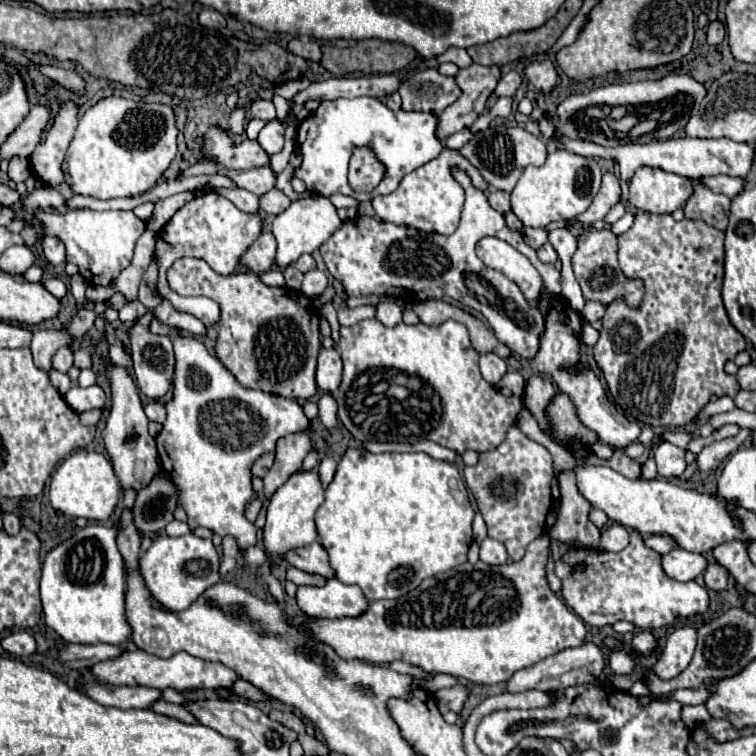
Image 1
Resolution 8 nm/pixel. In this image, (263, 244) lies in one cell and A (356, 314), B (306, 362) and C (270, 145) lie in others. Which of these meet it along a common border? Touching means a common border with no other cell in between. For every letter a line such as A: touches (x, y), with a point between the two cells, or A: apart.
A: apart
B: touches (251, 270)
C: apart

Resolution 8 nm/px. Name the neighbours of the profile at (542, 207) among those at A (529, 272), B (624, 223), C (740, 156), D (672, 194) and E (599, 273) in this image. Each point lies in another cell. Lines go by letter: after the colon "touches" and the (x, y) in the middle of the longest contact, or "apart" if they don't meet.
A: apart
B: apart
C: touches (581, 154)
D: apart
E: apart

